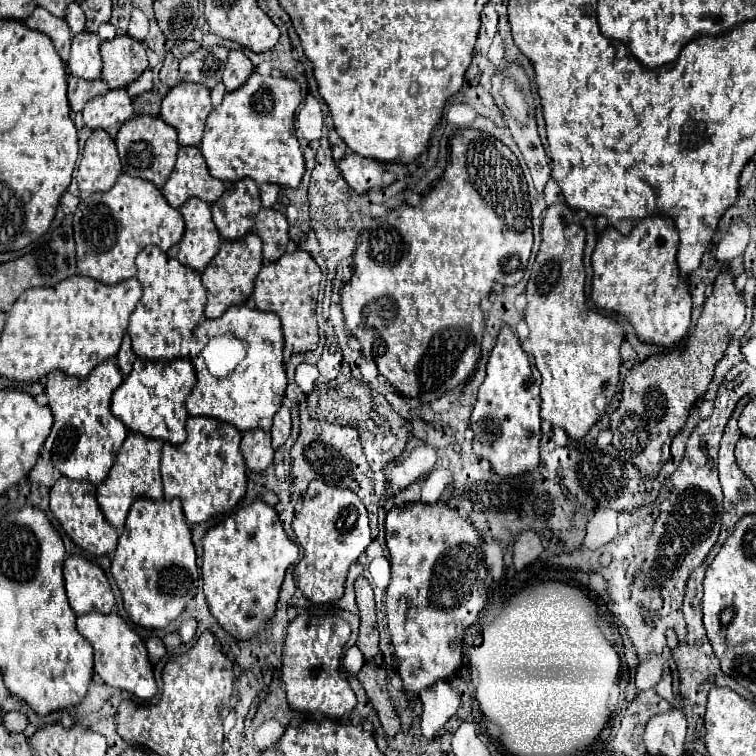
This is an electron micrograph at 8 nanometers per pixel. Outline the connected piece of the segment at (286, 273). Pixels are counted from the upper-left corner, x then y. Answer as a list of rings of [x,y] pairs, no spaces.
[[[303,249],[285,253],[277,261],[265,261],[255,279],[253,299],[257,303],[257,309],[279,315],[283,325],[285,349],[289,349],[291,353],[315,351],[319,343],[315,321],[315,293],[319,291],[319,283],[321,283],[321,269],[315,263],[315,259]]]

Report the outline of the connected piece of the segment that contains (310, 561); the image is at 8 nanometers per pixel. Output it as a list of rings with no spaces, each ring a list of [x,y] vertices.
[[[311,481],[303,497],[303,509],[293,519],[293,531],[303,547],[303,559],[295,567],[295,585],[311,603],[329,603],[343,597],[347,571],[371,543],[367,509],[359,497],[341,487]]]

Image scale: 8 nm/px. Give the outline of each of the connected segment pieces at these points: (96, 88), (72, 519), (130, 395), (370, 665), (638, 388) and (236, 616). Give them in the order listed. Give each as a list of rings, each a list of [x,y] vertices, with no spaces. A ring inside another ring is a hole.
[[[69,77],[69,105],[73,109],[73,113],[81,111],[83,105],[95,97],[95,95],[103,95],[109,91],[109,85],[103,79],[95,79],[95,81],[87,81],[81,77]]]
[[[59,477],[51,487],[51,511],[57,521],[63,525],[65,533],[73,539],[75,545],[93,553],[93,555],[107,555],[117,547],[117,529],[105,519],[95,499],[95,485],[87,481],[71,481],[67,477]]]
[[[187,357],[171,361],[137,359],[133,363],[131,375],[113,393],[111,413],[119,417],[125,423],[125,427],[135,433],[179,445],[187,435],[185,421],[189,413],[185,409],[185,399],[191,395],[195,381],[195,369],[191,365],[191,359]]]
[[[371,659],[363,665],[363,669],[357,673],[359,683],[363,685],[371,705],[375,707],[379,721],[383,725],[383,731],[387,737],[395,737],[399,731],[399,717],[391,705],[389,693],[387,693],[387,673],[381,659]]]
[[[721,273],[713,283],[713,293],[703,305],[703,313],[683,349],[653,355],[633,367],[623,383],[619,409],[611,415],[613,445],[643,477],[657,477],[669,461],[669,447],[689,419],[691,407],[703,397],[713,379],[715,365],[723,359],[735,329],[745,321],[745,301],[735,289],[733,277]]]
[[[255,499],[249,505],[227,515],[225,521],[217,523],[205,533],[201,543],[203,543],[203,563],[201,563],[203,593],[207,597],[213,617],[233,637],[237,639],[253,637],[261,629],[261,625],[275,613],[275,605],[279,599],[279,589],[281,589],[285,571],[299,557],[297,545],[285,535],[277,511],[261,499]]]

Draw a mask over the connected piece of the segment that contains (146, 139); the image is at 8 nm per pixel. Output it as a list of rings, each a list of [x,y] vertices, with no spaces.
[[[137,115],[133,119],[129,119],[127,123],[123,123],[123,127],[119,129],[117,137],[117,151],[123,163],[123,173],[131,175],[131,177],[143,177],[147,181],[151,181],[157,189],[161,189],[165,185],[165,181],[169,179],[173,167],[175,167],[175,155],[179,149],[179,141],[177,141],[177,131],[167,125],[161,117],[151,117],[151,115]]]

